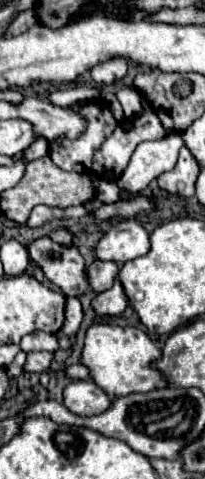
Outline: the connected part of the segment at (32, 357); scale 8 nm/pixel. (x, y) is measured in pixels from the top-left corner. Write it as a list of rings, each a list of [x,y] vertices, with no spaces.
[[[30,352],[24,364],[26,372],[46,372],[50,370],[50,362],[52,362],[54,354],[52,352]]]

